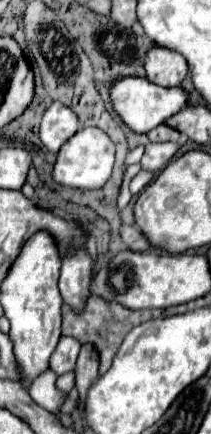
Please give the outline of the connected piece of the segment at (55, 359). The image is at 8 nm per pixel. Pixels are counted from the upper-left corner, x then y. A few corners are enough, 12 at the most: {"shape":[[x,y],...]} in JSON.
{"shape":[[60,337],[50,357],[50,369],[58,375],[72,371],[80,341]]}

